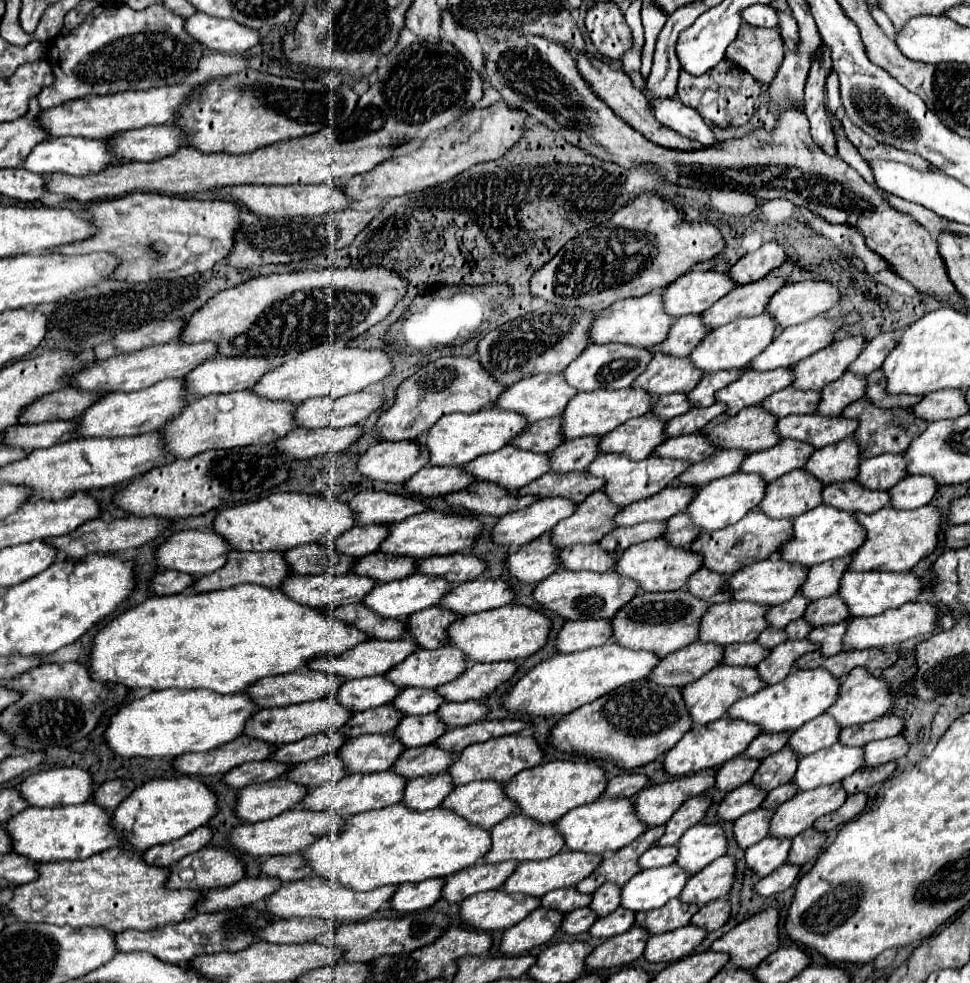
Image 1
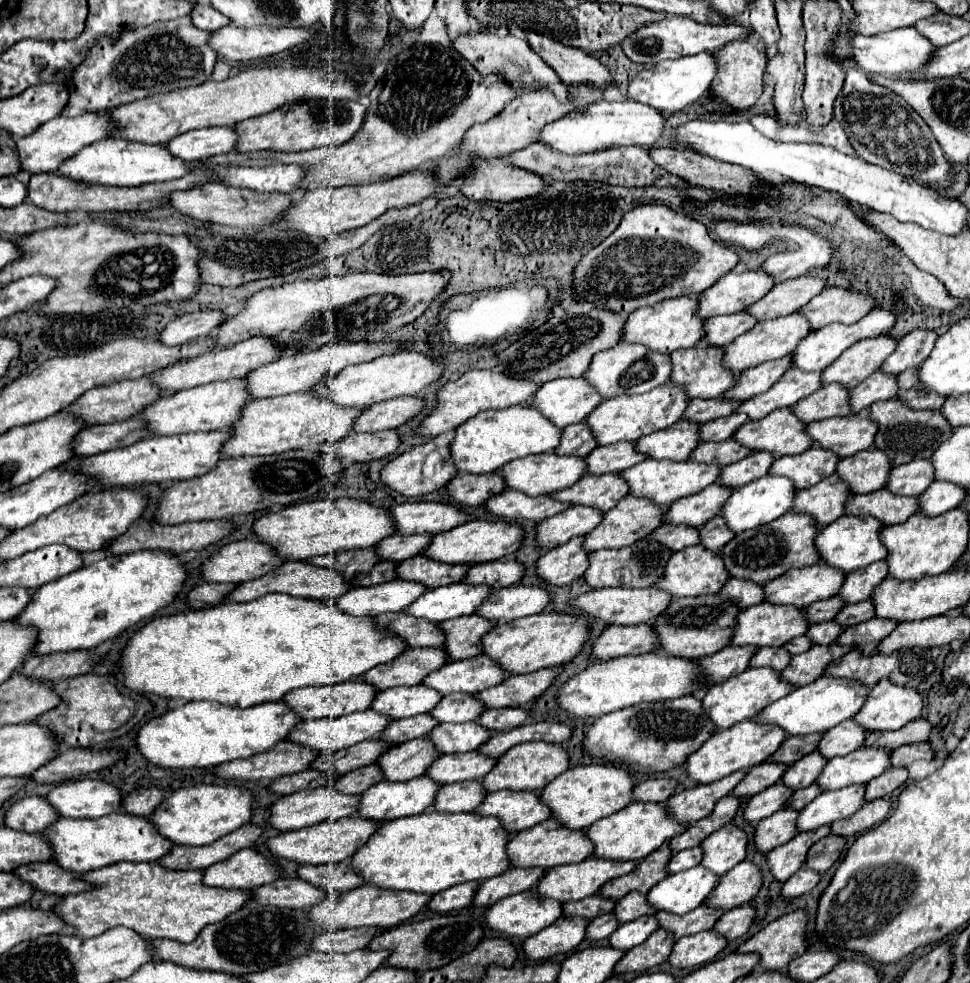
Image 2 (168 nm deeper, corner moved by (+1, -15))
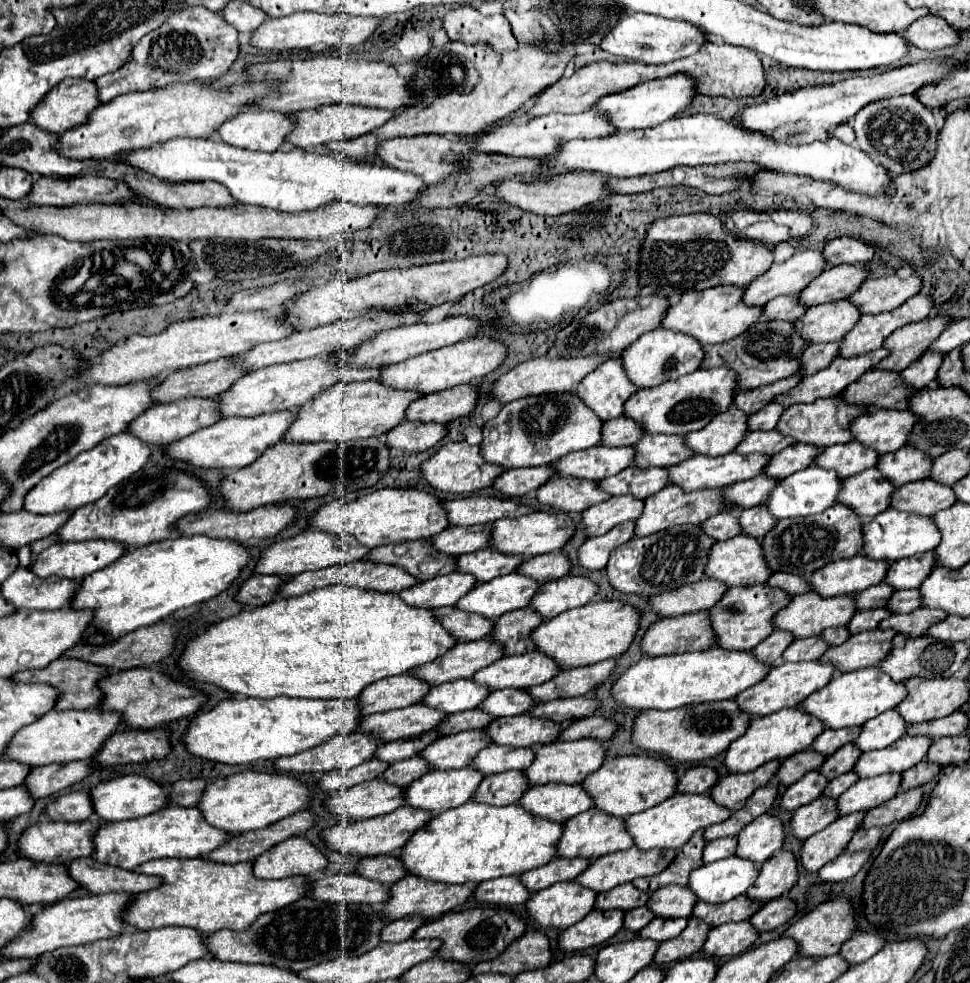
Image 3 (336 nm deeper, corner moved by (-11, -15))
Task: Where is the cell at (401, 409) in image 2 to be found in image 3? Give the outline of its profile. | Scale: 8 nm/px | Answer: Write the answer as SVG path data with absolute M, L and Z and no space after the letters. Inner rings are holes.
M472 384L456 386L434 394L420 396L406 408L406 422L440 422L446 424L454 418L470 414L476 404L478 388Z

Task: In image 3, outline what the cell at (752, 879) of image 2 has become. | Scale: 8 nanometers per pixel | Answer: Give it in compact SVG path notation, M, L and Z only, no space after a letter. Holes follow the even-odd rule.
M778 852L760 866L760 874L746 894L750 900L768 902L772 898L786 894L796 884L796 880L798 880L798 870L794 854Z

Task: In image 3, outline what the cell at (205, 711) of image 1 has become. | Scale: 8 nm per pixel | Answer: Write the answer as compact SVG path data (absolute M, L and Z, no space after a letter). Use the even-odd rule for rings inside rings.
M226 698L218 702L212 710L200 712L192 718L188 730L182 736L186 750L202 760L222 762L222 764L250 764L256 760L270 760L280 756L292 756L306 748L314 748L320 742L326 742L334 734L350 734L360 722L358 700L304 700L304 698Z

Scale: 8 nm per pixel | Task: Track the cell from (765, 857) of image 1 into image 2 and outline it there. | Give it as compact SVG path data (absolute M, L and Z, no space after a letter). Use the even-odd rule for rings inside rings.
M830 826L818 828L816 832L800 832L794 836L792 842L786 842L774 850L768 852L768 866L776 880L786 882L796 870L800 870L806 862L808 850L812 844L816 844L820 838L826 838L830 834Z

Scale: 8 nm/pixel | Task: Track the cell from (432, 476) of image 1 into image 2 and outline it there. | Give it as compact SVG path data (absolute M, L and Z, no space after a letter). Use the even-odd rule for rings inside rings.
M460 472L446 486L446 494L454 502L458 502L460 506L480 506L488 498L492 498L504 490L506 490L506 484L504 484L504 478L500 474L476 476L476 474Z

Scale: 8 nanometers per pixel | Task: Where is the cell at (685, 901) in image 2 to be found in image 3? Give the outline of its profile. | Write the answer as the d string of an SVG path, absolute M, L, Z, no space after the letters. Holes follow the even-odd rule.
M730 856L712 864L704 864L690 874L688 890L708 904L720 904L744 894L754 884L758 868L738 856Z

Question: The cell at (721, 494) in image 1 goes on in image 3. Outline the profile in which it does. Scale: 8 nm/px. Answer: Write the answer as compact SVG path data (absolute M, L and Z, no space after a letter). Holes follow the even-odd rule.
M810 466L806 470L800 470L796 474L790 474L786 478L782 478L776 488L770 492L768 500L764 502L764 506L768 508L768 512L780 520L780 518L796 518L796 516L810 516L810 514L818 514L824 508L832 506L838 490L840 490L842 480L836 476L836 472L832 470L822 470L818 466Z

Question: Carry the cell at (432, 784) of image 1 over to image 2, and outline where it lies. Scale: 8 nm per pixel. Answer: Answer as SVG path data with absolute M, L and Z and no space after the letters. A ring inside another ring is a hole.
M480 780L444 784L436 796L434 808L440 812L474 812L484 802L486 794Z

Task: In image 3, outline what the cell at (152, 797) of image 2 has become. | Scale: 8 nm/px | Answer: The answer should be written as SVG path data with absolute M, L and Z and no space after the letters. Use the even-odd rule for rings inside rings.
M178 780L172 784L168 800L170 804L182 808L196 806L196 800L200 800L200 792L204 792L204 786L206 786L204 780Z

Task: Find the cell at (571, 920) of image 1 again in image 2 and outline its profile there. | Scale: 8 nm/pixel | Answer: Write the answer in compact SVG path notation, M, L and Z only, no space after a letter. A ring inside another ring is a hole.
M602 914L598 918L594 918L590 924L588 924L588 930L586 930L586 938L588 940L604 940L608 938L616 928L618 928L618 920L614 914Z

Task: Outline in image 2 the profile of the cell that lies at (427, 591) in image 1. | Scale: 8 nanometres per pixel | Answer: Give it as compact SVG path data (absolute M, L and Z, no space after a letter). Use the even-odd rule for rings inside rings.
M450 584L432 588L422 594L416 604L410 604L404 612L420 618L428 618L432 622L444 622L460 616L470 616L478 610L480 602L484 602L492 594L486 584L470 586L470 584Z

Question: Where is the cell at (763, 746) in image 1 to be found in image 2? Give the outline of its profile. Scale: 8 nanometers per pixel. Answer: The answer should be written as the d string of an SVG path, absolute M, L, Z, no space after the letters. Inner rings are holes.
M812 734L812 736L788 736L784 740L784 744L772 754L772 762L780 762L780 764L792 764L796 760L800 760L802 756L810 754L816 750L816 742L820 740L820 734Z

